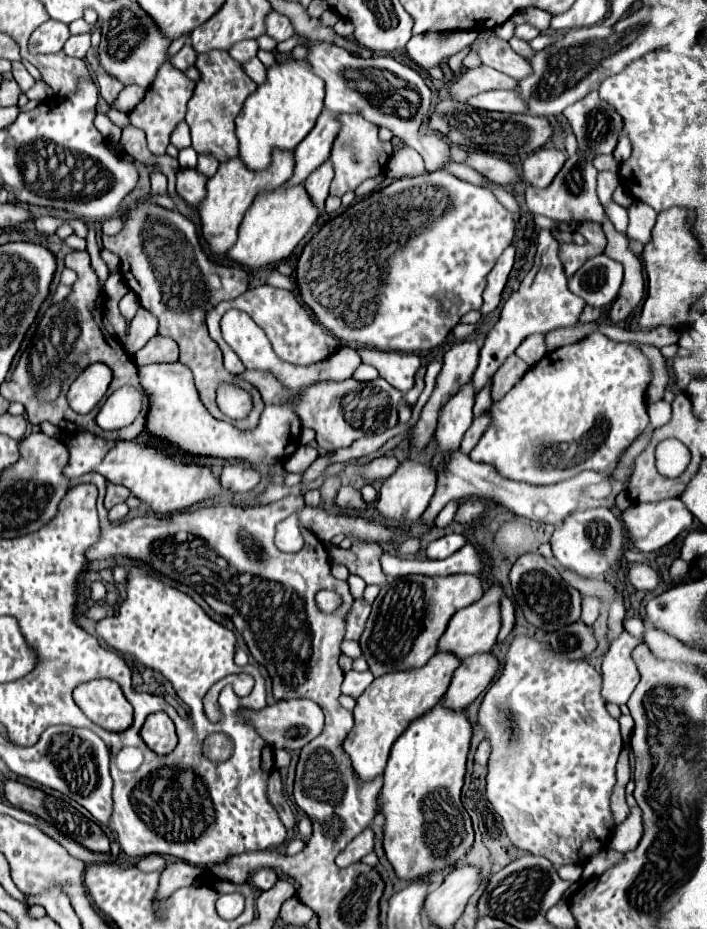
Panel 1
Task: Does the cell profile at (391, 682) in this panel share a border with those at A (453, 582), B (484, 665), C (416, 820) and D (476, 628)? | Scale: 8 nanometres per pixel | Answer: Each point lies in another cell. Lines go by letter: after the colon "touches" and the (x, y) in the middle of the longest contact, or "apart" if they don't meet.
A: touches (407, 669)
B: touches (449, 682)
C: touches (403, 733)
D: touches (451, 654)

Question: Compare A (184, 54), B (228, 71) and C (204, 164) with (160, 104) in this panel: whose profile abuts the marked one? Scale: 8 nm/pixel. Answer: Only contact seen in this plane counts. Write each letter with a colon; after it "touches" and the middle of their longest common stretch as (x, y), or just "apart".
A: touches (175, 66)
B: touches (188, 100)
C: apart

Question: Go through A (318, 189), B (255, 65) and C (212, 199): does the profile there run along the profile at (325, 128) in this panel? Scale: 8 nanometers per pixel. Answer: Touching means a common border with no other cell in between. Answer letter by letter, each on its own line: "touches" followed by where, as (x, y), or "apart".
A: touches (315, 170)
B: apart
C: touches (293, 169)

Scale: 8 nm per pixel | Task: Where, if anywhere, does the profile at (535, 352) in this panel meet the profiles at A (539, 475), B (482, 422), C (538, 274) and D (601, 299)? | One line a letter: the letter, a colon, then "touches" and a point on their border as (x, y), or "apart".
A: touches (538, 360)
B: apart
C: touches (526, 338)
D: apart

